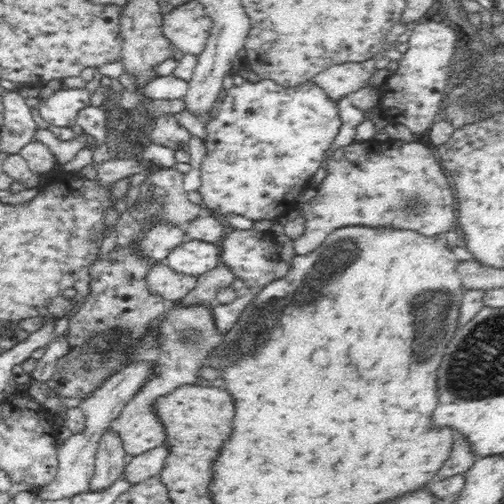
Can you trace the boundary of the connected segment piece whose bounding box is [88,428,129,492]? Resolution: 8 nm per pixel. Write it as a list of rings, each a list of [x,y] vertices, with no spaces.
[[[108,428],[100,438],[96,454],[96,467],[89,482],[89,492],[102,492],[110,488],[121,476],[128,462],[128,455],[120,437]]]

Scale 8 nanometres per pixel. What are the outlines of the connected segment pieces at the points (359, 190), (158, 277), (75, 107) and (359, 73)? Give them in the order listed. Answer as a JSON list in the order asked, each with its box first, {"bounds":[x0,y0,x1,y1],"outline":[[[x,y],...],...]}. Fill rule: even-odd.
[{"bounds":[293,138,457,255],"outline":[[[376,138],[359,143],[354,142],[348,146],[331,150],[324,163],[324,167],[327,169],[327,175],[322,180],[322,183],[316,186],[316,196],[310,202],[301,204],[300,213],[305,218],[305,231],[300,238],[297,238],[293,242],[296,255],[305,255],[317,249],[331,232],[334,232],[338,228],[344,228],[344,226],[411,228],[424,236],[440,236],[442,238],[444,238],[444,234],[450,229],[457,228],[457,199],[454,195],[453,183],[450,181],[450,176],[446,174],[445,168],[441,166],[440,157],[436,156],[436,152],[432,152],[432,148],[428,148],[428,144],[396,141],[390,138],[386,142],[379,141]]]},{"bounds":[145,263,197,304],"outline":[[[165,263],[152,265],[145,279],[149,292],[162,296],[169,304],[183,299],[197,285],[197,276],[180,274]]]},{"bounds":[39,89,90,127],"outline":[[[60,89],[39,102],[41,117],[54,126],[74,127],[79,110],[90,106],[90,93],[83,89]]]},{"bounds":[313,57,377,102],"outline":[[[377,57],[362,63],[346,62],[325,68],[313,76],[313,82],[334,102],[368,85],[368,80],[375,73]]]}]

